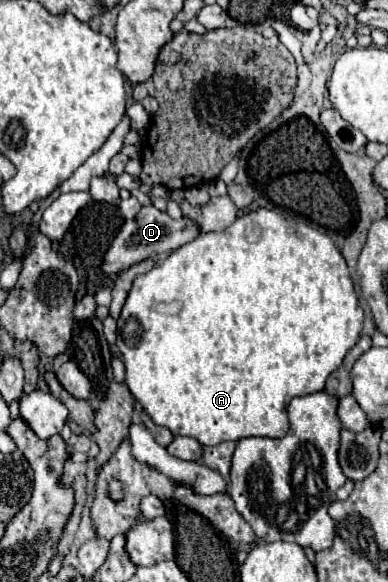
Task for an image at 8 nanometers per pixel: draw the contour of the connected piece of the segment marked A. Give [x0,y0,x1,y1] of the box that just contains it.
[116,208,364,446]

